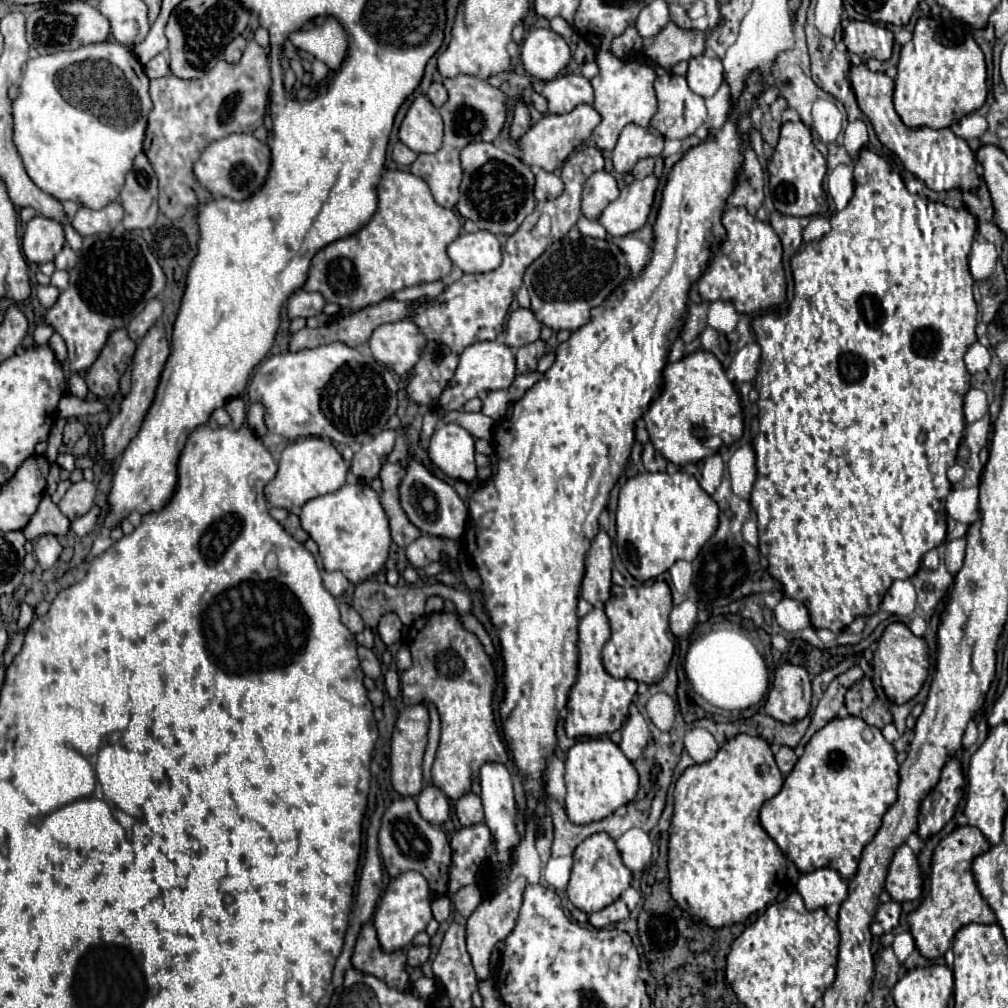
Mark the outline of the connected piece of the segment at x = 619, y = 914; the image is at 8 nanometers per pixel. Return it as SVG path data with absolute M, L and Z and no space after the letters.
M616 900L614 904L606 906L600 912L588 914L588 920L594 928L606 928L606 926L612 926L612 924L616 924L620 920L626 920L626 918L628 918L628 908L622 900Z

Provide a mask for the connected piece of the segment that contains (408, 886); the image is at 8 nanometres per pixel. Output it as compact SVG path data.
M402 872L394 880L390 880L388 888L384 890L384 900L380 898L378 908L374 912L372 924L378 932L378 940L382 950L392 952L396 948L404 948L412 942L412 938L426 928L426 924L432 920L432 908L430 908L430 888L426 884L426 878L420 872Z

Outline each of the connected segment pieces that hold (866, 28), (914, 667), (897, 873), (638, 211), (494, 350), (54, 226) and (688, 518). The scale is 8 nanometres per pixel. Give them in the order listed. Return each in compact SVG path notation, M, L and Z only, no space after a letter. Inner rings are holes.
M852 20L844 28L844 44L848 52L860 56L862 60L888 60L892 54L894 36L878 24Z
M892 622L886 626L878 648L873 656L873 670L880 674L881 686L886 696L896 702L896 704L904 704L908 700L912 700L926 676L928 676L928 668L930 668L930 660L928 660L928 644L924 642L924 638L916 638L906 624L902 622Z
M902 844L890 862L888 876L886 876L886 892L896 900L916 900L920 896L920 866L914 852Z
M656 176L634 180L632 184L624 186L620 196L604 208L598 222L610 236L626 236L646 224L654 202L656 184Z
M478 342L472 344L470 348L464 350L460 356L456 376L450 382L450 388L446 388L438 400L442 410L460 410L462 404L470 398L484 398L492 390L502 390L510 388L512 380L516 374L516 364L514 364L514 354L512 350L502 344L502 342Z
M34 216L24 230L22 250L30 262L52 262L64 246L64 228L56 220Z
M644 472L630 478L622 490L616 510L616 548L626 566L626 570L636 580L650 580L666 572L678 560L694 560L700 548L710 540L718 528L718 506L716 502L700 488L698 480L692 474L676 472L674 476L666 472Z

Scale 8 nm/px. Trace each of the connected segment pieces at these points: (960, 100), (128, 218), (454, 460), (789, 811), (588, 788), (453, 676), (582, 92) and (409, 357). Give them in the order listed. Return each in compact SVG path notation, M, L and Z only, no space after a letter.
M920 18L914 28L914 38L902 46L898 76L894 88L894 108L902 122L910 128L948 128L958 122L962 116L972 114L986 102L988 94L987 67L980 46L974 42L970 30L962 30L960 24L954 24L952 32L948 28L940 28L934 18Z
M138 154L132 170L126 174L126 182L120 192L120 204L124 208L122 224L126 230L144 230L156 224L158 178L146 154Z
M460 424L440 426L430 438L428 454L444 474L464 482L476 480L474 436Z
M856 716L834 718L834 720L830 720L830 724L826 724L824 728L820 728L820 730L808 740L808 744L804 746L804 754L798 758L796 766L794 766L792 772L786 776L782 790L780 790L774 798L770 798L768 802L764 802L764 806L762 806L762 810L760 810L760 822L762 822L764 830L768 832L768 836L778 844L778 848L782 850L782 854L784 854L786 858L790 858L790 860L796 864L796 868L798 868L800 872L814 872L816 868L834 868L842 878L848 880L848 878L852 878L852 876L856 874L856 868L858 868L858 860L860 860L860 856L862 856L862 850L864 850L864 846L874 838L874 834L878 832L884 812L886 812L886 810L894 804L894 800L896 800L896 784L898 784L896 750L894 750L894 746L892 746L890 742L884 740L882 732L875 726L866 724L862 718L856 718Z
M592 738L576 742L566 758L566 814L574 824L590 824L602 820L622 804L628 804L638 792L638 772L622 750L608 738Z
M436 612L418 618L410 626L410 652L414 664L400 678L402 698L408 706L422 700L436 704L442 720L442 730L440 746L432 766L432 784L440 788L448 798L458 800L470 790L470 782L484 762L508 760L496 732L492 712L494 668L484 652L482 642L472 632L462 628L454 612Z
M566 74L546 82L542 96L548 100L548 112L566 114L574 110L578 104L592 104L594 90L584 76Z
M406 318L378 326L372 332L368 346L374 360L388 366L398 376L404 376L418 360L424 348L424 336L420 328Z

